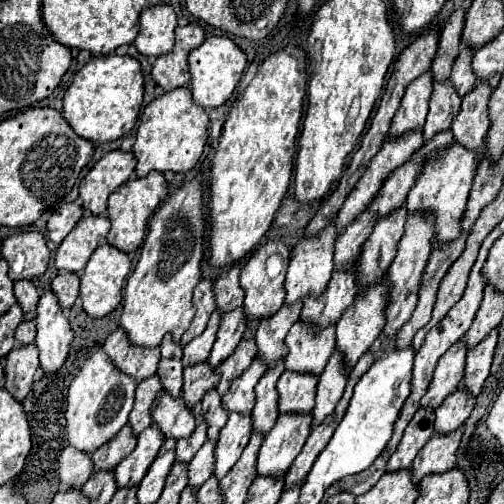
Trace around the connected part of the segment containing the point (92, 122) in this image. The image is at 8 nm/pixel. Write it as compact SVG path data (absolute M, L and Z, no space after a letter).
M103 55L89 61L75 77L63 97L63 117L73 131L93 143L107 143L131 131L141 111L143 73L137 59L129 55Z

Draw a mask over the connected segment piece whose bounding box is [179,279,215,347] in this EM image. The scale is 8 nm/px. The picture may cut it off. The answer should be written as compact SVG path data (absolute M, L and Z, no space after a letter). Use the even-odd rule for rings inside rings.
M203 279L193 293L193 305L195 305L195 317L191 321L191 327L183 333L181 337L181 347L185 347L191 339L195 339L207 325L211 313L215 311L215 301L213 301L213 283L209 279Z

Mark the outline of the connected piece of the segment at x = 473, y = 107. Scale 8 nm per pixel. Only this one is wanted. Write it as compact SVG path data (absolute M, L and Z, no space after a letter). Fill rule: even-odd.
M479 83L471 93L463 97L461 111L453 119L451 131L455 135L455 141L469 151L479 149L483 145L485 133L489 129L489 113L487 113L489 95L491 95L489 85Z

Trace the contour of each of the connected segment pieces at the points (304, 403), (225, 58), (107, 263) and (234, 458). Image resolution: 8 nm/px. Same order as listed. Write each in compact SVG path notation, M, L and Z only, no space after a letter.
M283 371L277 381L279 415L281 413L309 413L313 409L317 377L301 377L293 371Z
M213 35L207 37L197 49L191 51L189 57L189 71L191 71L191 91L193 91L193 101L207 109L207 107L219 107L223 105L233 89L237 87L237 83L241 81L243 69L247 65L247 57L245 53L235 45L235 41L231 41L225 35Z
M105 243L101 247L97 247L81 275L81 301L83 301L83 309L91 315L91 317L105 317L109 315L119 303L121 303L121 293L123 293L123 285L125 279L131 271L131 259L127 257L125 251L119 251L117 247Z
M231 413L229 421L221 429L217 445L215 445L213 477L223 479L227 475L227 471L239 461L249 437L251 437L249 417L241 417L237 413Z

